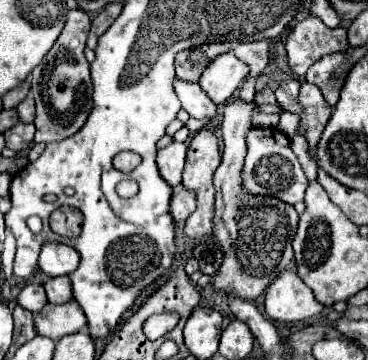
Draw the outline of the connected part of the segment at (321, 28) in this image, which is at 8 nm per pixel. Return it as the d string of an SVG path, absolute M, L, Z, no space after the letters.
M308 16L298 22L291 30L285 44L288 63L298 76L304 76L306 70L326 54L346 52L346 26L328 28L318 16Z

